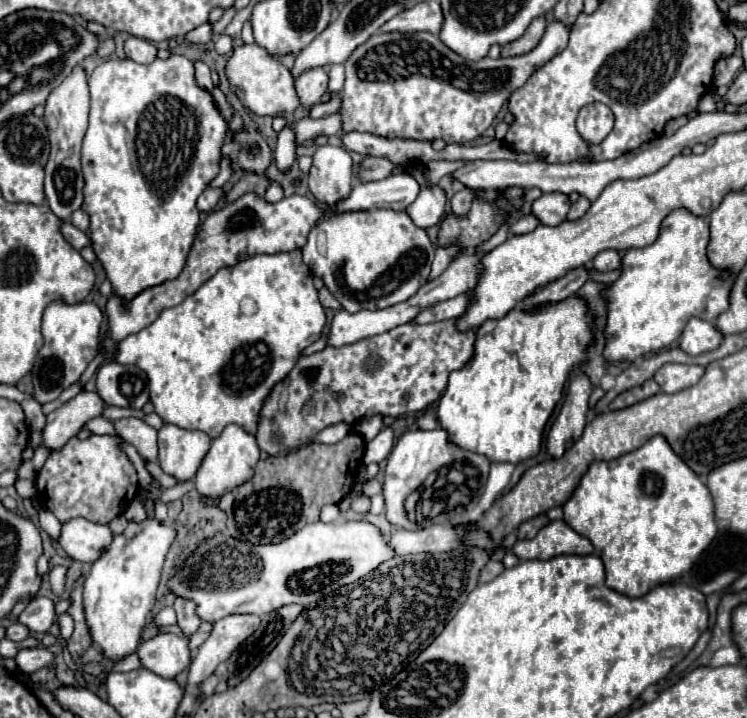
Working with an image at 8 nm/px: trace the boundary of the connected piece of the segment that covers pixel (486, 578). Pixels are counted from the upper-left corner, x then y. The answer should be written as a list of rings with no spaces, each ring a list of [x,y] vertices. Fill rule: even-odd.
[[[489,560],[489,562],[485,564],[485,568],[481,570],[481,574],[479,574],[479,584],[491,582],[491,580],[493,580],[493,578],[497,578],[497,576],[499,576],[503,570],[505,570],[505,568],[503,568],[503,564],[501,564],[501,562]]]

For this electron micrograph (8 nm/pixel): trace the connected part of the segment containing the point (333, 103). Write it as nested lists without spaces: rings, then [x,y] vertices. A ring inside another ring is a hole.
[[[331,96],[329,102],[321,102],[321,104],[315,104],[315,106],[311,108],[311,118],[317,120],[317,118],[331,116],[331,114],[335,114],[339,108],[341,108],[341,98]]]

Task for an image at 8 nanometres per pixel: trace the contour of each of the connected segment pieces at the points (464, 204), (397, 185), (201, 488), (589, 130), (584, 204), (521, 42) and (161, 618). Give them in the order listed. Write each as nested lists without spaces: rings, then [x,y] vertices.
[[[463,188],[463,190],[455,192],[453,198],[451,198],[451,210],[453,210],[453,214],[467,214],[467,210],[471,208],[473,200],[475,200],[475,190]]]
[[[403,172],[397,176],[389,176],[379,182],[357,184],[347,200],[337,204],[341,212],[355,212],[355,210],[377,210],[377,208],[391,208],[391,210],[405,210],[413,198],[417,198],[421,186],[417,180]]]
[[[229,424],[229,426],[225,426],[223,434],[213,440],[211,450],[207,452],[201,468],[197,470],[197,474],[193,478],[193,486],[203,498],[217,500],[217,498],[237,490],[249,478],[253,478],[253,470],[259,462],[259,456],[261,456],[261,452],[259,452],[259,446],[255,442],[255,436],[247,434],[237,424]]]
[[[593,102],[581,108],[577,116],[577,132],[587,144],[591,146],[601,144],[611,130],[613,130],[613,112],[605,104]]]
[[[579,196],[579,200],[577,200],[575,204],[571,204],[571,210],[569,210],[567,220],[577,220],[577,218],[581,218],[581,216],[589,210],[589,206],[591,206],[591,202],[589,202],[585,196]]]
[[[545,16],[535,18],[519,40],[513,40],[513,42],[509,42],[509,44],[505,44],[505,46],[501,48],[501,56],[519,56],[519,54],[527,54],[529,50],[533,50],[533,48],[539,44],[539,40],[541,40],[543,34],[545,34],[545,28],[547,28]]]
[[[163,608],[163,610],[157,614],[155,622],[157,622],[157,626],[171,626],[171,624],[175,624],[175,622],[177,622],[175,610],[173,610],[173,608]]]

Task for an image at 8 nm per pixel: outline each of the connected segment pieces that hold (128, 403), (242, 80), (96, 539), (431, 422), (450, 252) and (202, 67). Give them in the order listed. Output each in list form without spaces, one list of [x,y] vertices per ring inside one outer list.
[[[107,362],[97,372],[97,394],[109,406],[141,410],[149,402],[149,380],[137,366]]]
[[[243,44],[235,48],[227,60],[225,76],[235,90],[239,102],[259,116],[277,116],[281,112],[291,112],[299,106],[299,98],[295,94],[291,72],[281,64],[281,60],[271,58],[257,44]]]
[[[73,518],[61,526],[59,544],[61,548],[79,562],[95,562],[101,556],[101,550],[113,540],[109,526],[89,522],[85,518]]]
[[[427,410],[427,412],[417,420],[417,424],[419,424],[419,428],[423,428],[423,430],[433,430],[433,428],[439,426],[439,420],[437,420],[437,414],[435,414],[433,410]]]
[[[455,246],[437,248],[437,254],[435,254],[435,260],[433,260],[433,266],[431,266],[431,278],[437,278],[457,254],[459,254],[459,250]]]
[[[197,60],[197,62],[193,62],[193,68],[195,68],[195,82],[197,82],[197,86],[201,86],[203,90],[211,90],[213,84],[211,84],[211,70],[209,70],[209,66]]]

